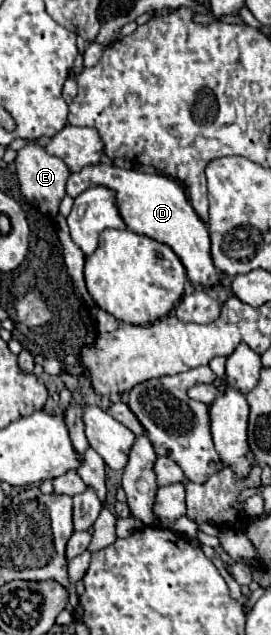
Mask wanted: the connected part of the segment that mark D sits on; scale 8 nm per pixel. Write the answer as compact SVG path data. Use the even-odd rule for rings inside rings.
M90 165L84 167L80 173L72 173L66 185L66 191L70 197L78 197L82 191L94 185L104 185L116 191L116 205L120 209L122 219L126 221L128 229L140 235L148 235L164 245L168 245L182 265L186 267L188 279L194 285L202 287L214 287L222 285L224 273L214 267L212 255L210 255L210 237L206 223L198 217L198 213L192 209L186 191L180 183L174 179L168 179L164 175L150 175L140 173L132 169L120 169L116 165Z

